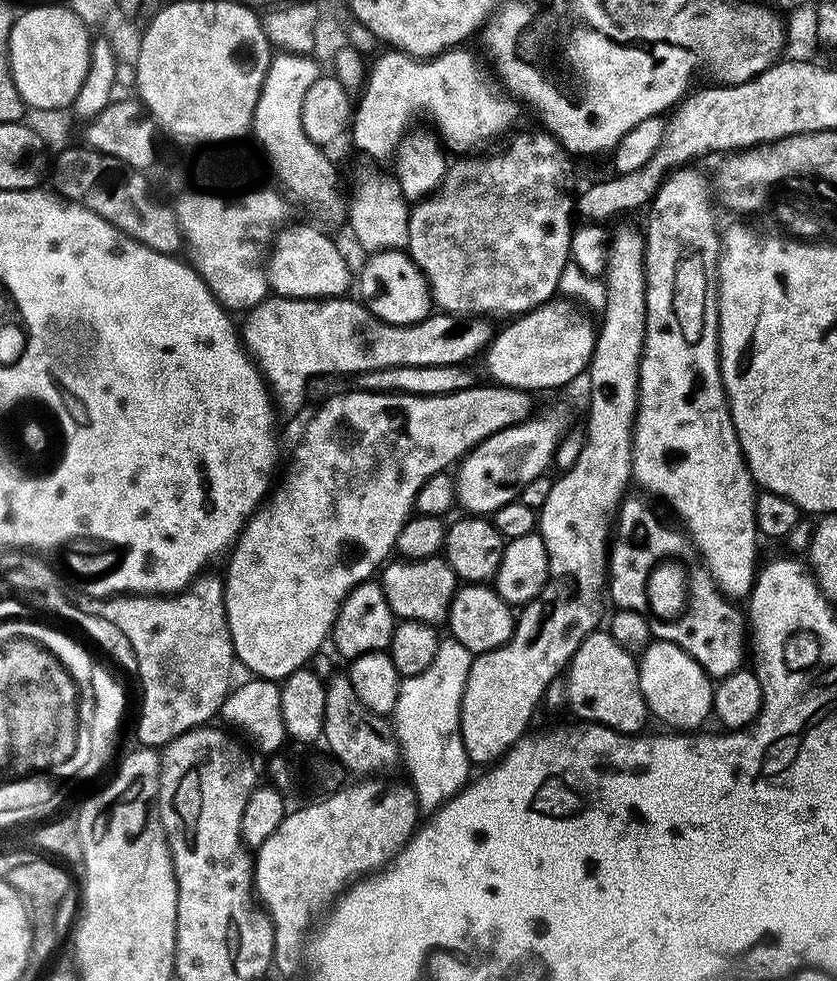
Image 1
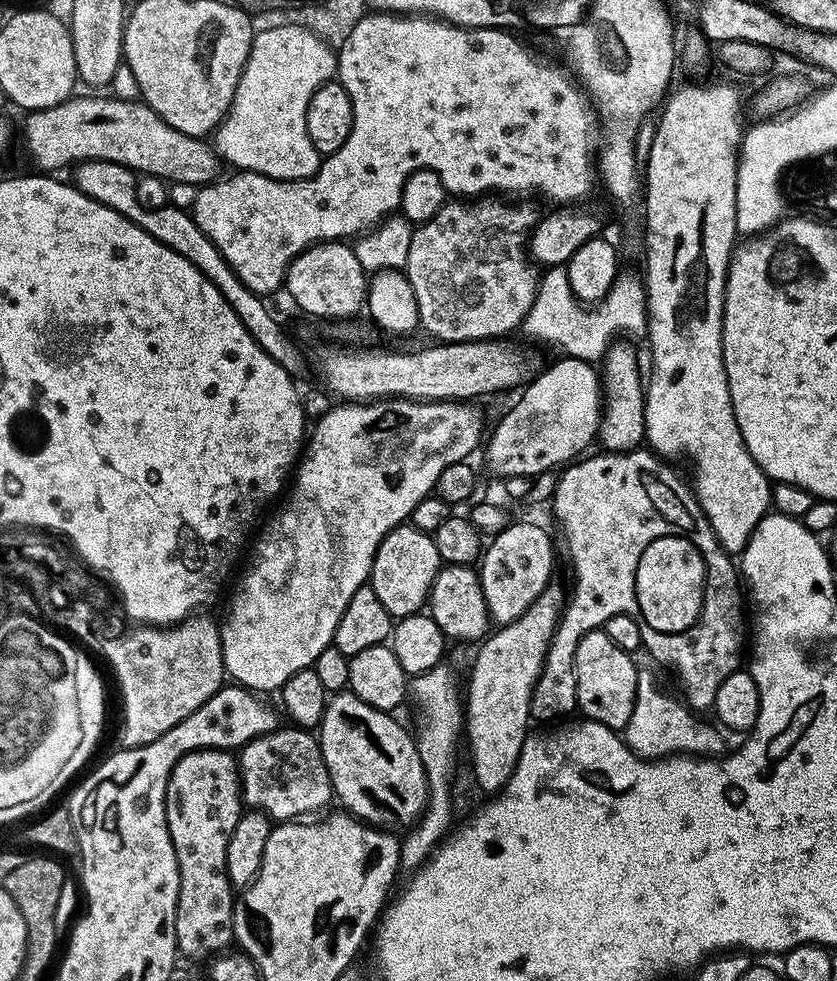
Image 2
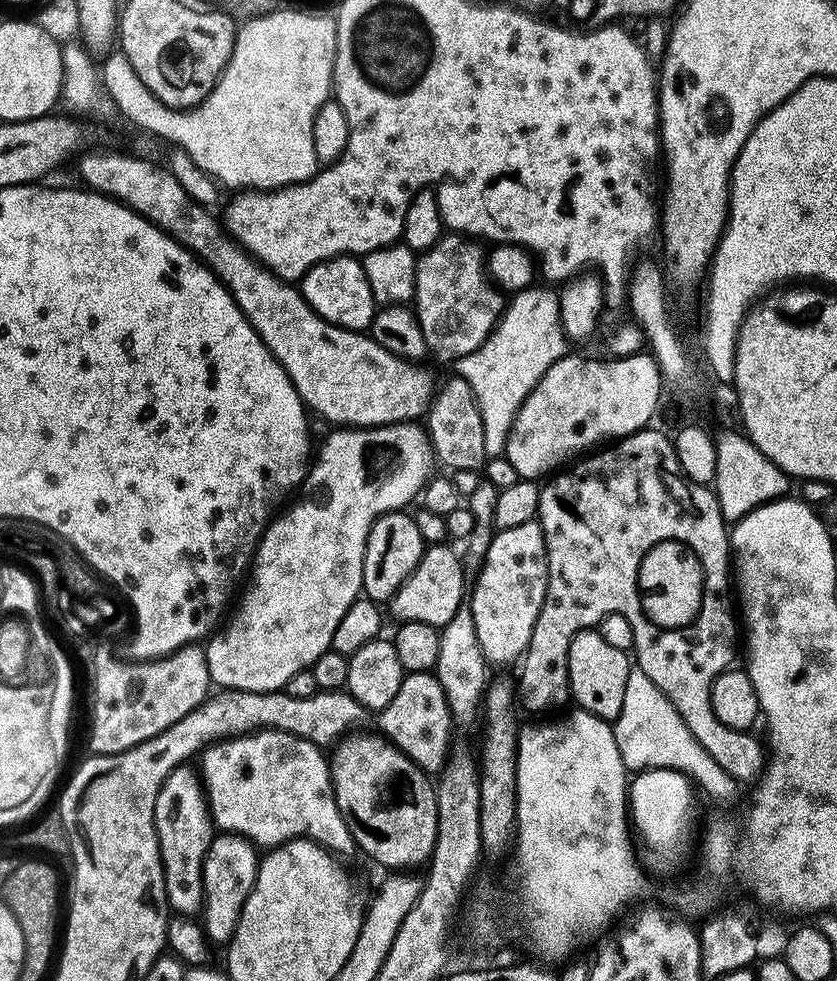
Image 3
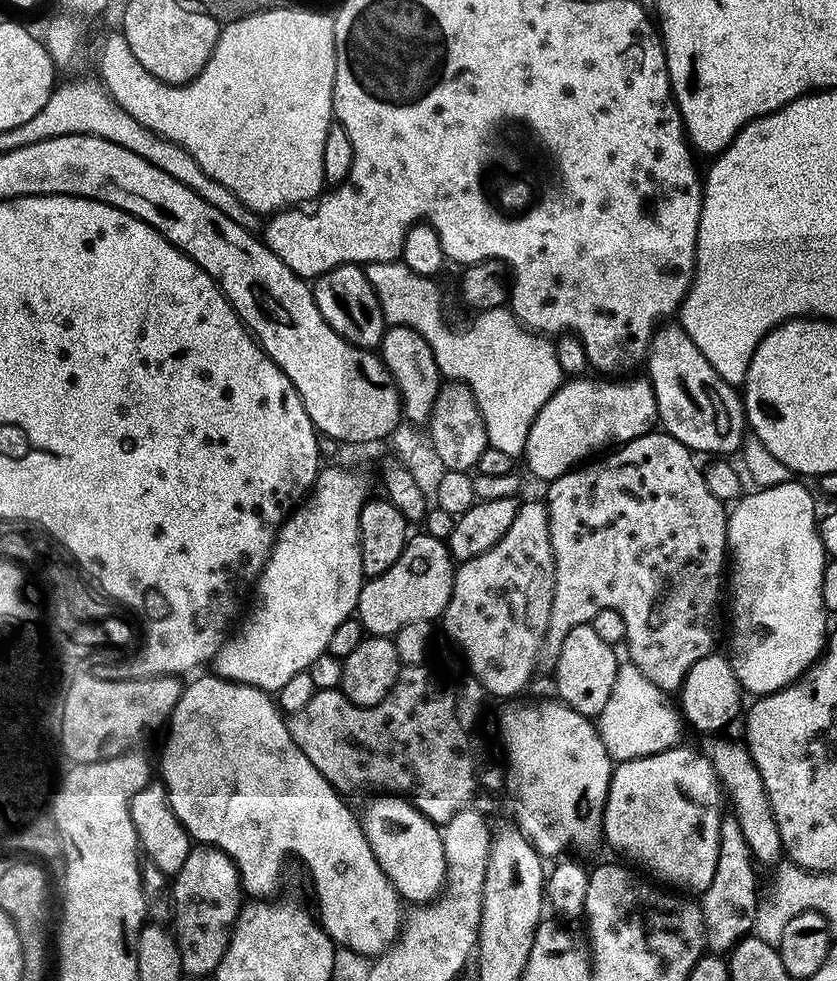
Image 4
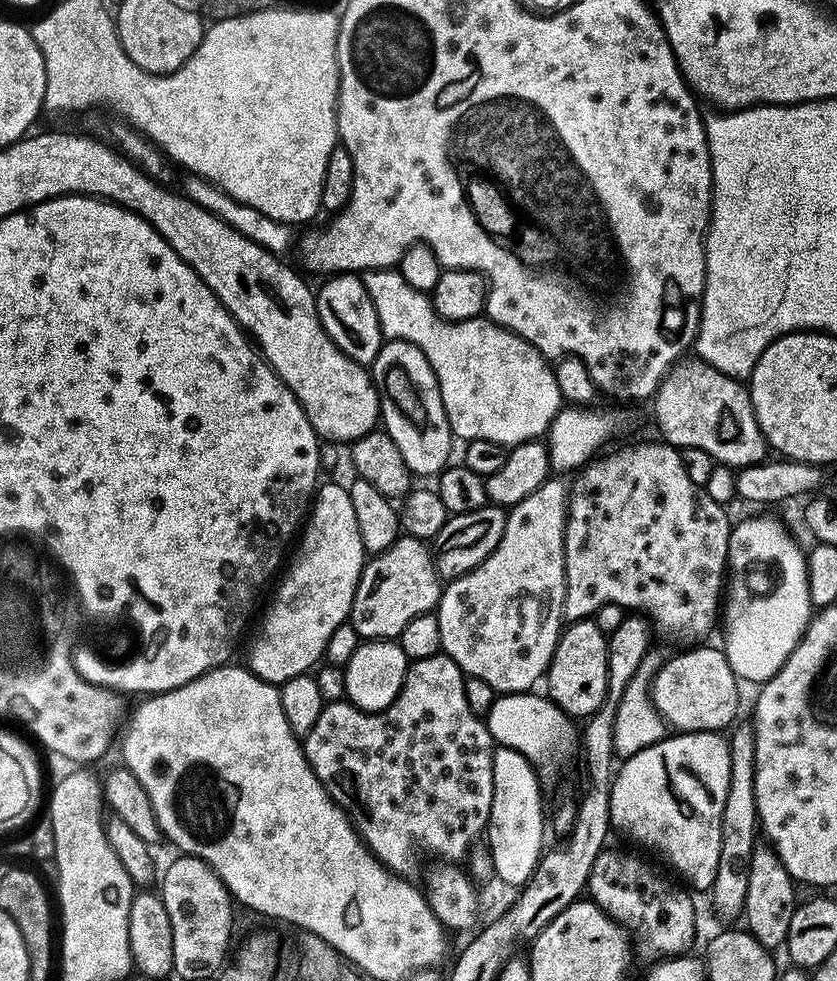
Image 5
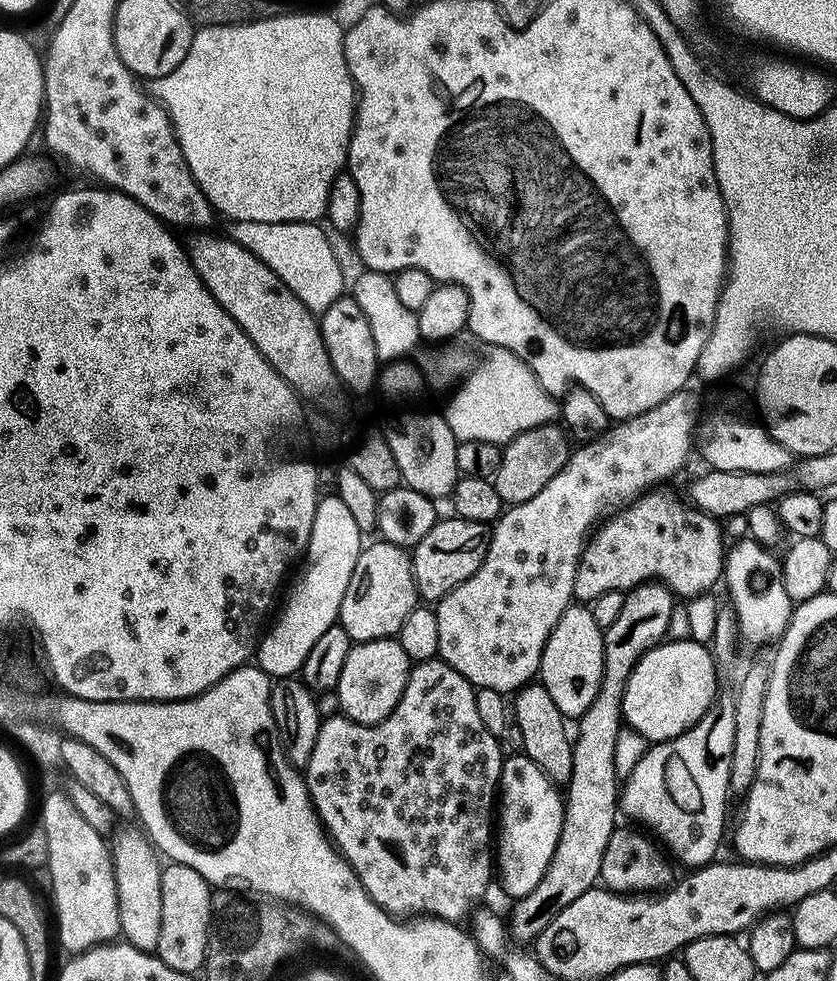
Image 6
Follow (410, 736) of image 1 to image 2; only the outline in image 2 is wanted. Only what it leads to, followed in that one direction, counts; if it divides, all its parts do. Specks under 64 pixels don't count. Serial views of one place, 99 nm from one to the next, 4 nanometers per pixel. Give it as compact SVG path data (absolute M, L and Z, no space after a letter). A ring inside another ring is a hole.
M442 662L415 677L410 684L410 700L420 711L420 733L417 731L414 739L428 779L428 804L400 842L400 866L408 874L415 873L428 861L453 827L452 775L456 772L456 735L462 732L462 696L456 693L456 676L447 663Z

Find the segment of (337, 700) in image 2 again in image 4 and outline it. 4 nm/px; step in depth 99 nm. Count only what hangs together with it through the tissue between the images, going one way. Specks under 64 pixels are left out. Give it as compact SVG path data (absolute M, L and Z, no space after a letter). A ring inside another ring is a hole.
M376 794L373 797L362 811L362 823L370 850L374 850L374 858L378 858L378 866L382 866L401 901L408 903L409 900L412 906L432 903L445 886L443 831L403 795Z

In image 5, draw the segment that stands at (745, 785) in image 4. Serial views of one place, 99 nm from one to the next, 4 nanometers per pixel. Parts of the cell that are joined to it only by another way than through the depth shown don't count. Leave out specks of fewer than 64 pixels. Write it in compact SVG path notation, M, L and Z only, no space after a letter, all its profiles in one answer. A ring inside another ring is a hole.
M757 846L750 858L750 886L746 886L746 902L742 913L745 920L746 930L758 942L769 950L784 948L784 939L790 930L790 918L794 918L794 910L798 903L796 897L798 885L792 879L792 875L782 866L771 846Z

